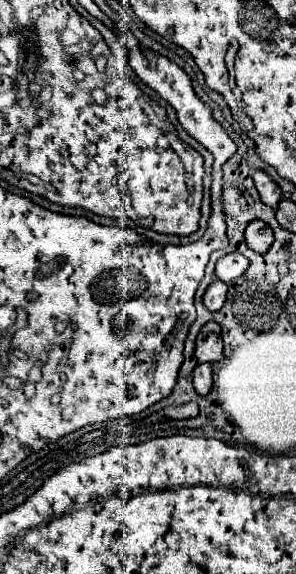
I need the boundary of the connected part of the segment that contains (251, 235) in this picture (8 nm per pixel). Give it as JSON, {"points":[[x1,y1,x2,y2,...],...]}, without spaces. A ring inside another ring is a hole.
{"points":[[255,219,245,229,245,241,247,241,249,249,253,249,255,253,263,255,273,243,273,231,265,221]]}

